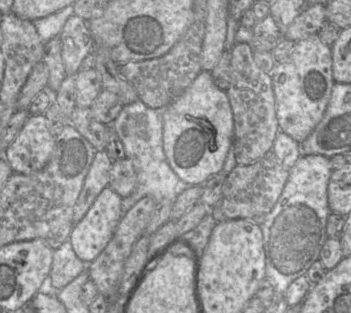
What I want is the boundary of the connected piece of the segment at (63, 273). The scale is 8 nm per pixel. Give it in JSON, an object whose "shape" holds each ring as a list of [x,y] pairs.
{"shape":[[[69,239],[53,251],[49,276],[54,289],[61,290],[84,270],[87,264],[78,258]]]}

